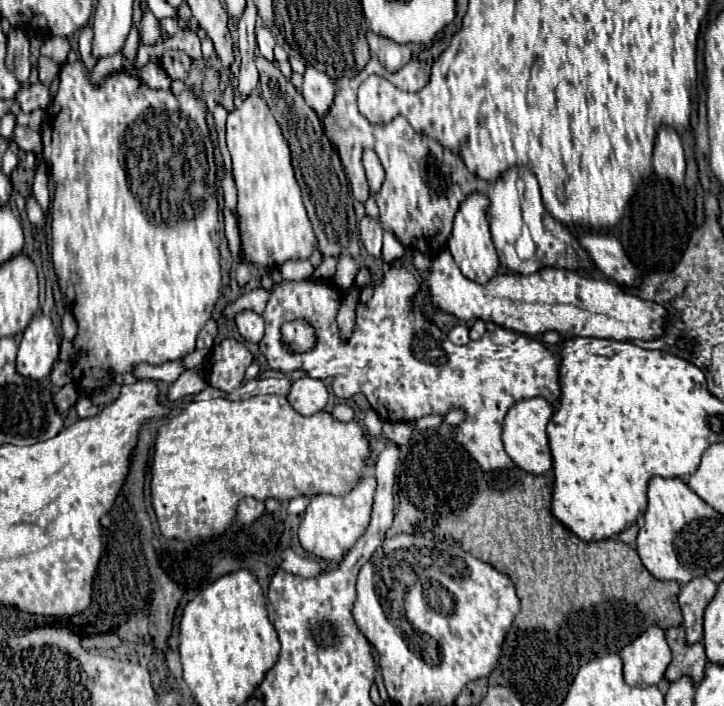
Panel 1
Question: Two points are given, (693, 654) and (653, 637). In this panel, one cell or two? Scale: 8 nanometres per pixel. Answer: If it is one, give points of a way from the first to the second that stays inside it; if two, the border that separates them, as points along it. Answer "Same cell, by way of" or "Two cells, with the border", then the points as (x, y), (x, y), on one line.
Two cells, with the border (664, 630), (667, 645), (669, 646), (669, 649), (672, 653), (672, 661), (671, 663), (669, 663), (669, 666), (665, 671), (664, 681)

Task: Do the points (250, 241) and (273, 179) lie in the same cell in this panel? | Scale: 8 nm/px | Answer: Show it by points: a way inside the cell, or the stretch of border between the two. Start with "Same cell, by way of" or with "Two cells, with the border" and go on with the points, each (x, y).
Same cell, by way of (254, 237)

